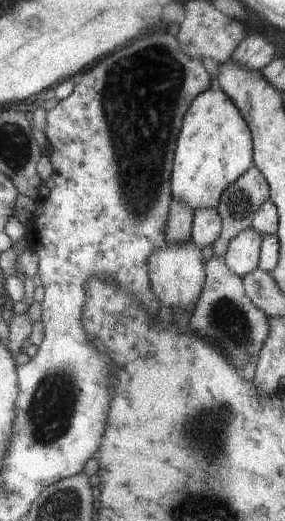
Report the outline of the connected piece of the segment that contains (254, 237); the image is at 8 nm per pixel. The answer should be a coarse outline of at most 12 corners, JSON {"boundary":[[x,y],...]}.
{"boundary":[[239,232],[224,257],[241,279],[260,268],[263,237]]}

